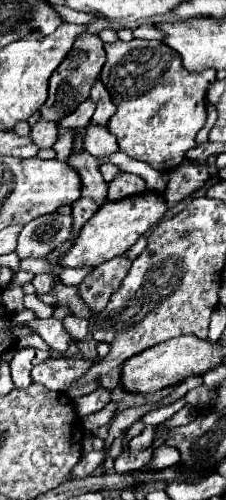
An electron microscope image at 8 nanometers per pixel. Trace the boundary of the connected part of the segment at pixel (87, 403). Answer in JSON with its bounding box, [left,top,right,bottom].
[74,389,112,415]

